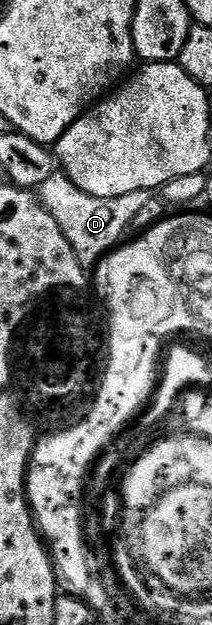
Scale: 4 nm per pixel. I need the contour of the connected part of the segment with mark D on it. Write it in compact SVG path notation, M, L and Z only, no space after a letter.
M62 173L49 177L49 181L45 181L45 185L37 189L37 194L39 202L53 217L53 221L61 225L61 233L65 233L79 264L88 269L94 268L104 255L120 246L124 238L122 235L126 233L127 227L129 231L134 224L137 212L145 209L145 205L149 205L149 201L153 198L150 191L125 193L121 197L108 199L93 197L77 185L73 185L71 178Z

